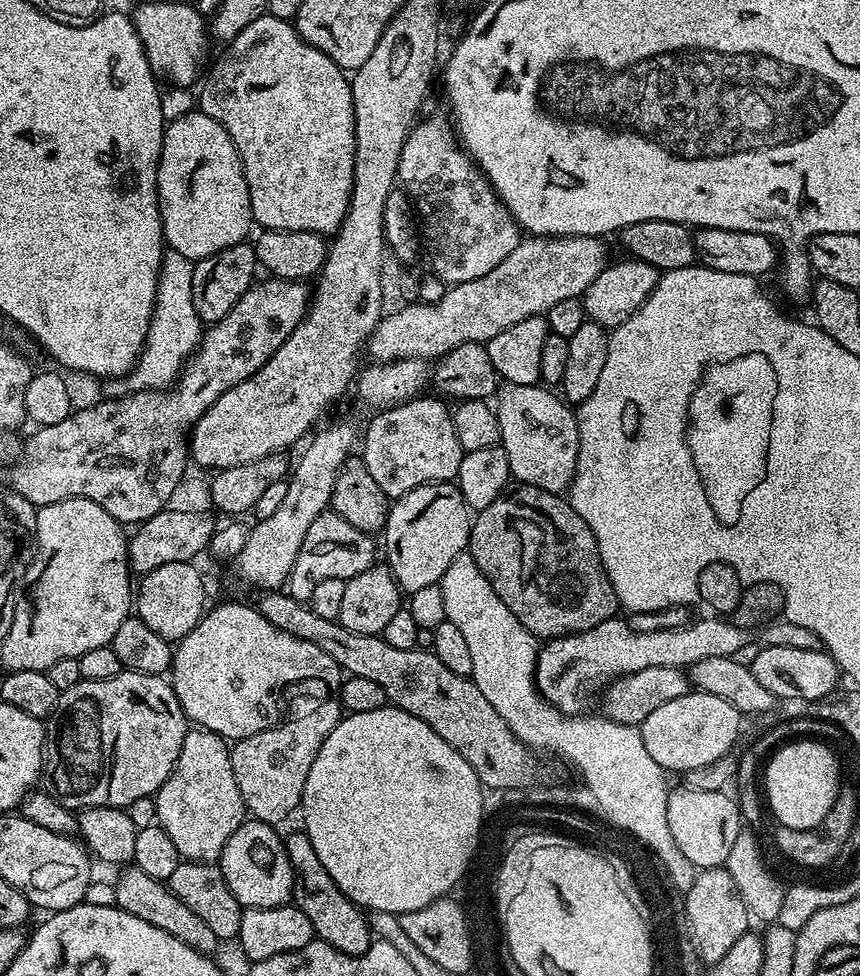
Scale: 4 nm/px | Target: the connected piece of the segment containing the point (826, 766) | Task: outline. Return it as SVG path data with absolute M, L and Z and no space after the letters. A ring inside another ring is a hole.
M800 738L795 742L797 744L788 744L785 748L777 747L769 755L766 767L762 772L762 792L766 797L767 811L771 815L772 812L776 815L775 823L779 827L806 830L807 828L816 828L822 822L822 818L826 818L826 814L830 814L830 806L834 806L836 795L842 787L840 764L836 761L835 754L828 749L831 747L819 739Z

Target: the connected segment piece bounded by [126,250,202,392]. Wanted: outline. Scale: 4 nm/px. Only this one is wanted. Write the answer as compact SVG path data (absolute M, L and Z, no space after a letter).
M165 251L144 351L126 377L129 389L132 392L159 392L173 387L188 357L199 348L201 339L202 321L198 310L194 310L194 262L186 258L186 254Z

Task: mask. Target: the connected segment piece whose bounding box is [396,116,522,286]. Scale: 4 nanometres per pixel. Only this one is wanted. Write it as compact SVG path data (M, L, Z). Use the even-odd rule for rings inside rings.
M440 116L423 120L413 127L402 146L402 158L396 174L404 191L414 201L414 212L422 225L422 240L432 259L431 271L448 286L474 282L476 278L490 274L490 270L494 270L494 266L498 266L498 262L502 262L502 258L520 244L522 229L508 213L508 207L500 201L488 177L464 151L453 125Z

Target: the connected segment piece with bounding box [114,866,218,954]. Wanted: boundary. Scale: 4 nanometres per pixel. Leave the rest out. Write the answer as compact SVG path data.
M135 866L125 867L121 872L124 873L114 880L116 907L126 910L126 914L134 914L134 918L142 918L142 922L150 922L150 926L158 926L158 930L166 930L166 934L174 934L178 942L186 942L186 946L194 950L205 954L215 953L218 941L214 930L210 930L210 926L206 926L206 922L202 922L202 918L198 918L198 914L194 914L186 902L179 900L165 881L150 878L150 874Z

